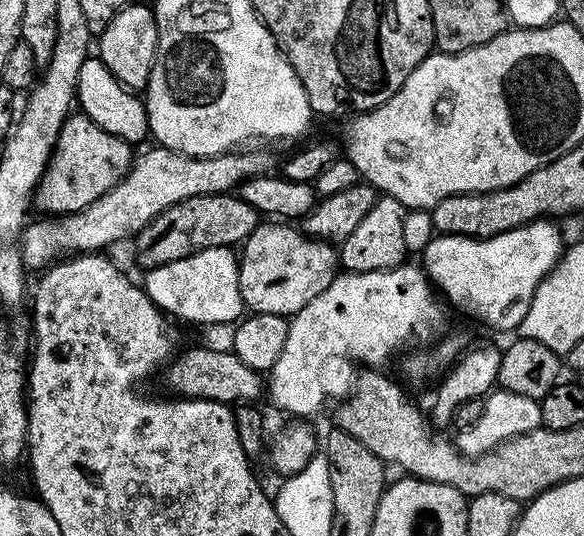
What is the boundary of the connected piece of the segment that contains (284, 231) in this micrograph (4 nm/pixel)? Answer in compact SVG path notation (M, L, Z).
M259 223L241 246L238 290L250 313L271 313L289 318L307 307L333 283L340 269L340 257L333 244L306 236L290 223Z

